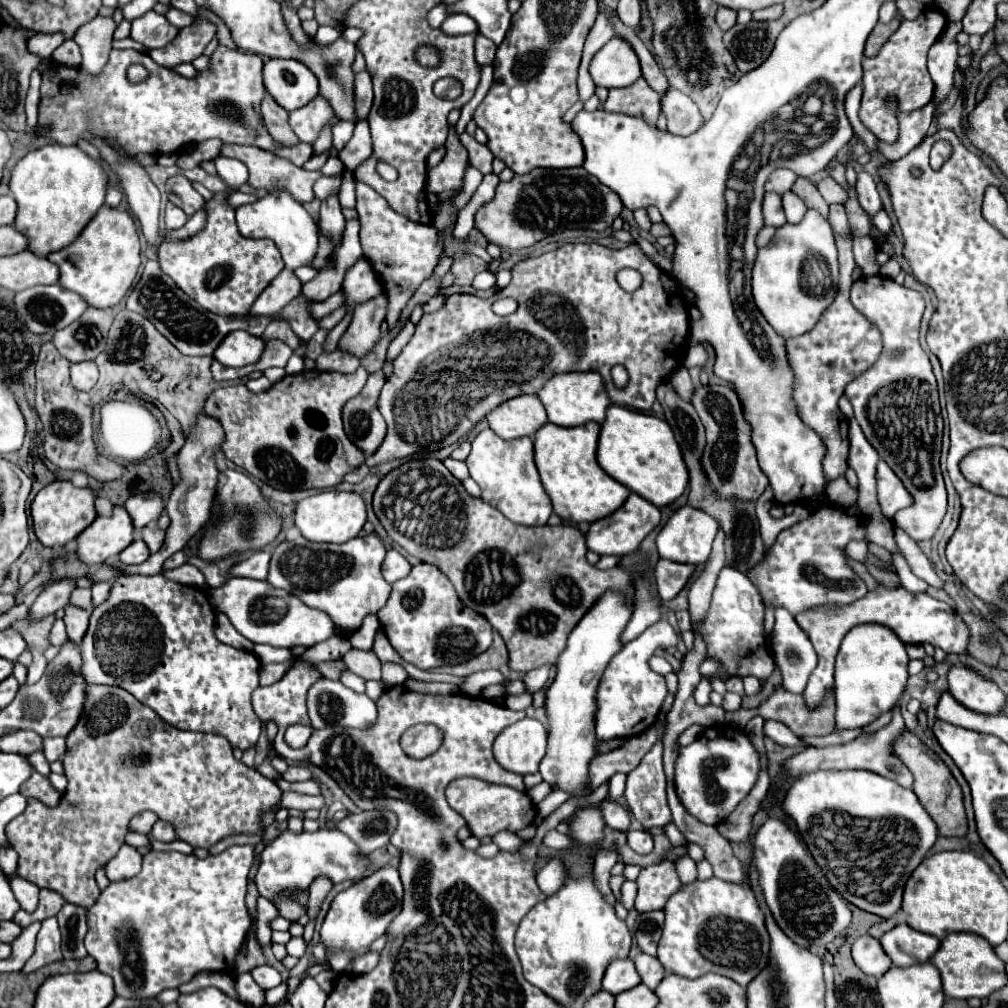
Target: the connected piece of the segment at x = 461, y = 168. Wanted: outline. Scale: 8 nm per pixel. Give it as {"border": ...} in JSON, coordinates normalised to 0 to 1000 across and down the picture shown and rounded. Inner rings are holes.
{"border":[[[451,125],[445,126],[441,142],[442,156],[435,166],[425,168],[423,189],[446,189],[458,188],[458,176],[464,168],[464,150],[457,143],[451,131]]]}

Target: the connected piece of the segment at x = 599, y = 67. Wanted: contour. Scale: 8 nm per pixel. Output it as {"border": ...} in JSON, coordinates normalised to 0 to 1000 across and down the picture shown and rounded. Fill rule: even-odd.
{"border":[[[607,37],[587,59],[585,74],[591,84],[601,88],[627,84],[635,72],[635,61],[629,47],[617,37]]]}

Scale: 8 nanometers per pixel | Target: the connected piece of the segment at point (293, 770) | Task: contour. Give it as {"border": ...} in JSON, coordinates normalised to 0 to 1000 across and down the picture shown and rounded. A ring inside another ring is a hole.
{"border":[[[288,759],[286,765],[284,765],[280,771],[282,771],[284,775],[292,777],[292,775],[304,775],[304,773],[310,773],[310,767],[308,767],[304,761],[300,761],[300,759]]]}

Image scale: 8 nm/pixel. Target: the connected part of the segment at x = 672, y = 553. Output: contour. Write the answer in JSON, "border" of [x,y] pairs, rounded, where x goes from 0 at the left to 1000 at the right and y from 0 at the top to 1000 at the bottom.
{"border":[[[679,501],[673,507],[669,507],[667,513],[661,517],[661,521],[655,525],[655,529],[651,533],[653,549],[655,549],[655,553],[671,557],[671,559],[688,559],[688,561],[694,561],[704,551],[710,527],[712,527],[712,517],[708,513],[704,513],[696,505]]]}

